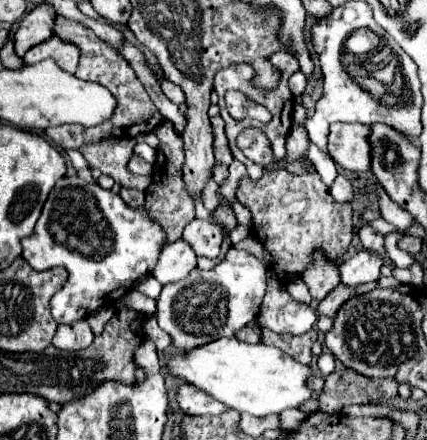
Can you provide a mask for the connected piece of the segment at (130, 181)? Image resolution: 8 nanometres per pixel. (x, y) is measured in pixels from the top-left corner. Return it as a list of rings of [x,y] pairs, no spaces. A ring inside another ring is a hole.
[[[104,139],[96,145],[88,145],[84,151],[80,151],[86,161],[100,169],[102,173],[110,175],[116,183],[120,183],[122,187],[134,187],[138,191],[146,191],[150,185],[150,177],[140,177],[140,175],[132,175],[126,169],[126,163],[132,155],[132,149],[136,145],[136,139]]]

